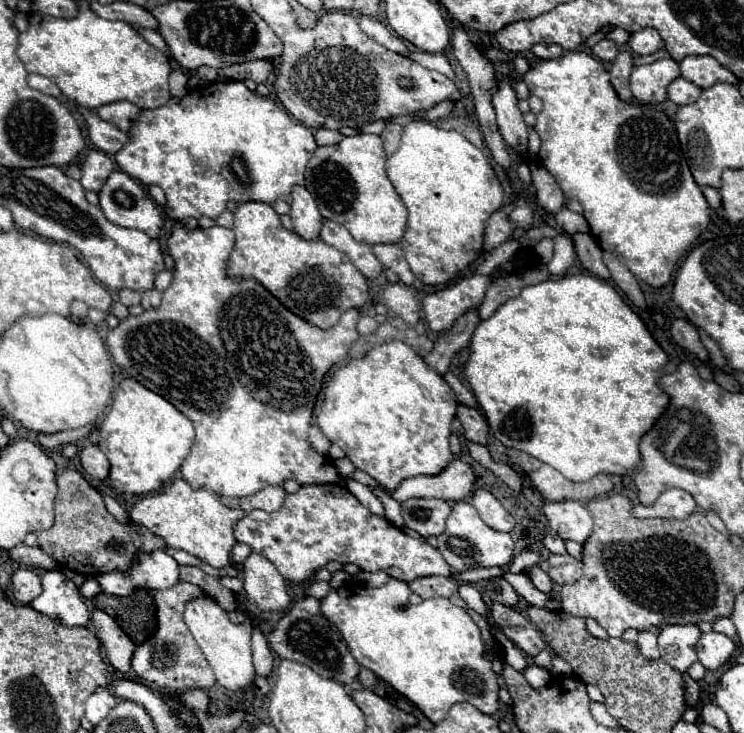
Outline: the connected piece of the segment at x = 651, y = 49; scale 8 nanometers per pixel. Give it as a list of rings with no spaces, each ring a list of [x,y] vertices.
[[[646,27],[646,29],[630,35],[628,47],[630,47],[636,55],[650,55],[650,53],[656,53],[658,49],[662,49],[662,47],[664,47],[664,41],[662,41],[662,37],[658,35],[656,29]]]

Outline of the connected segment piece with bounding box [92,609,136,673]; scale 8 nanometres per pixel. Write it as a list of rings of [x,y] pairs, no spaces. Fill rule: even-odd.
[[[96,609],[92,613],[92,619],[94,619],[92,625],[96,627],[96,635],[98,635],[100,643],[104,645],[106,657],[112,663],[112,667],[122,671],[122,673],[130,671],[130,659],[132,659],[132,655],[136,651],[136,645],[132,643],[132,639],[104,611]]]

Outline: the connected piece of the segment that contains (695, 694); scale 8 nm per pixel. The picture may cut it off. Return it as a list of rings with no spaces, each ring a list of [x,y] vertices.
[[[684,673],[682,677],[684,677],[684,695],[686,695],[686,705],[688,705],[688,707],[696,707],[698,701],[700,701],[700,687],[698,687],[698,683],[696,683],[688,673]]]

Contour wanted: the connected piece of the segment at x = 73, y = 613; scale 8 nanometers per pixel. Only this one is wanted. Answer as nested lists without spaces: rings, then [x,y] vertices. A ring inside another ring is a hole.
[[[62,571],[42,573],[42,593],[30,603],[42,615],[66,625],[66,627],[86,627],[90,611],[84,603],[80,589]]]

